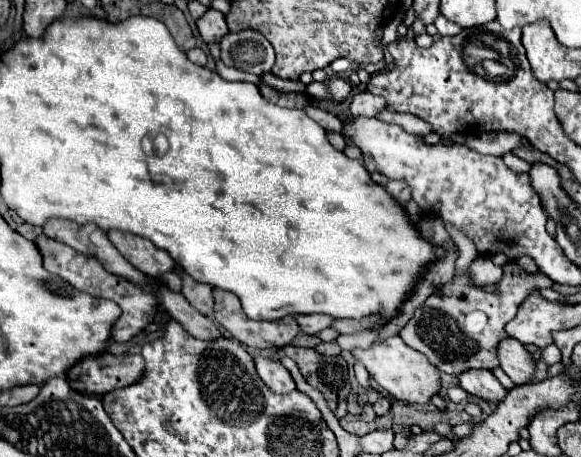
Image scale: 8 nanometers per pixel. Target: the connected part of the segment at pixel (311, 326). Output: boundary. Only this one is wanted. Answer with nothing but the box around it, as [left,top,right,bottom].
[295,314,333,334]

